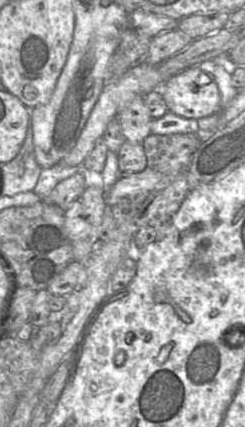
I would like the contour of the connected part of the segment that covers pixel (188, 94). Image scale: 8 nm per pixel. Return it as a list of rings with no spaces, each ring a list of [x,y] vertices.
[[[198,66],[171,76],[158,91],[169,112],[187,119],[209,117],[223,108],[214,77]]]

